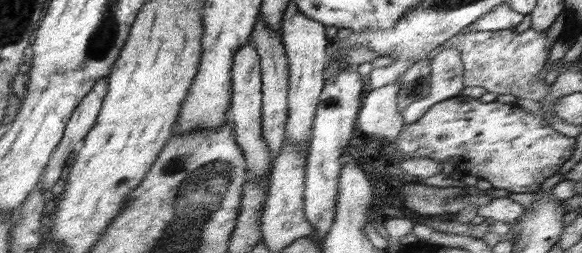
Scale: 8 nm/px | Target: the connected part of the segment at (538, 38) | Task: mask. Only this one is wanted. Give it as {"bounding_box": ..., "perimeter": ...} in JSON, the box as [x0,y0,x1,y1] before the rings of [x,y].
{"bounding_box":[432,29,553,102],"perimeter":[[[514,29],[506,31],[482,31],[461,33],[441,43],[432,54],[453,47],[460,52],[464,66],[463,82],[465,87],[484,87],[488,93],[513,95],[517,98],[529,98],[542,102],[551,90],[551,84],[536,75],[544,69],[549,59],[553,41],[546,37],[546,32],[538,33],[534,29],[522,31],[518,35]]]}

